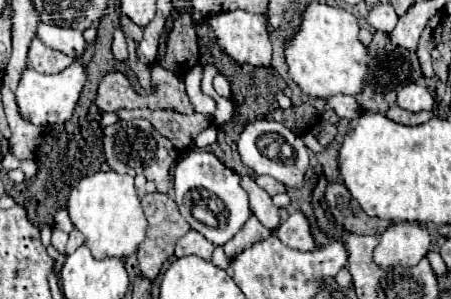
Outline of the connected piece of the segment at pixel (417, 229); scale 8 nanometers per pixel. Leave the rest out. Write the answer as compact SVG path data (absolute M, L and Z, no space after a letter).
M393 223L375 247L373 259L379 267L413 267L431 247L431 235L421 223Z

